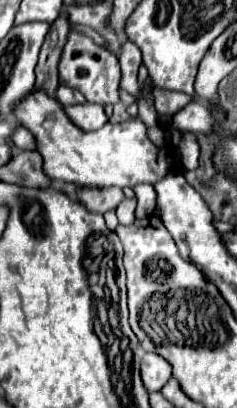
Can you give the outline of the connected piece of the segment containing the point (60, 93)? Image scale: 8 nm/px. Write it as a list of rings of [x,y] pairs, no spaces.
[[[61,85],[55,93],[55,97],[63,103],[63,105],[73,105],[73,103],[65,103],[65,101],[79,101],[85,103],[85,97],[81,93],[77,93],[77,89],[69,89],[69,85]]]

